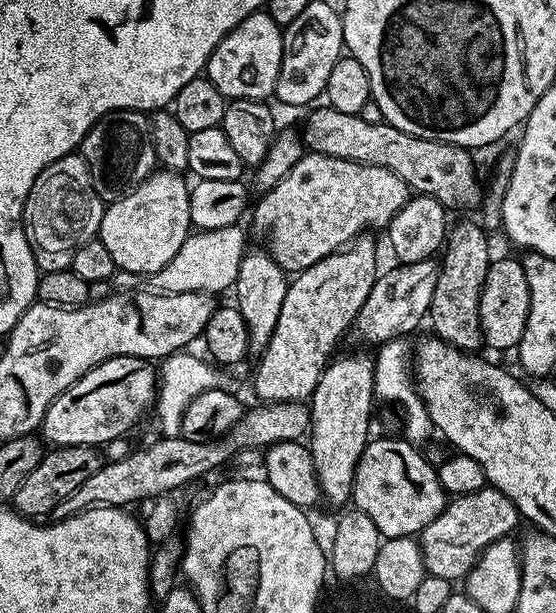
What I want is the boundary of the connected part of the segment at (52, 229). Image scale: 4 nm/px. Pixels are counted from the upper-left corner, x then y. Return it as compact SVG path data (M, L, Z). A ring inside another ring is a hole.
M82 153L66 154L50 162L37 176L23 205L23 231L40 271L48 274L68 269L73 256L77 256L77 248L96 241L104 209L105 200L93 188Z

